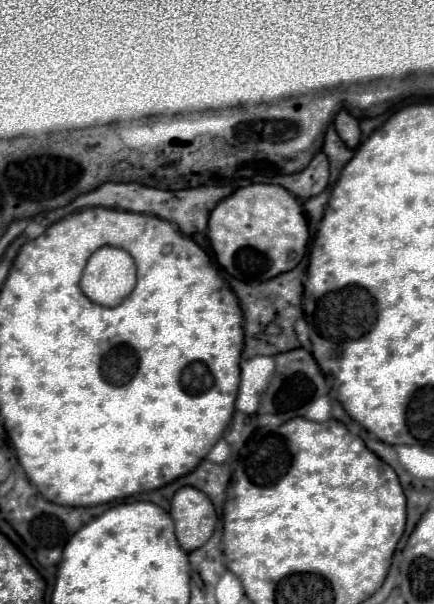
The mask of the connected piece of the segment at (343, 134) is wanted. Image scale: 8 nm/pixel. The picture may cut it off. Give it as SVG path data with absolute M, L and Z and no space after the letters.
M343 109L343 111L337 113L337 117L335 117L335 127L337 127L337 133L339 133L339 137L343 139L343 143L345 143L347 147L355 149L355 147L359 145L359 135L361 135L359 123L357 123L357 119L355 119L349 111Z

